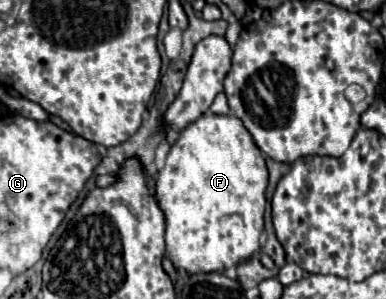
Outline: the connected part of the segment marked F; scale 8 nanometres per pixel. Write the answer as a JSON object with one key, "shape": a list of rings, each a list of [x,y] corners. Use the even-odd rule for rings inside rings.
{"shape":[[[206,111],[198,121],[186,125],[170,147],[166,165],[156,181],[156,199],[166,217],[166,249],[174,267],[182,267],[188,273],[210,273],[250,259],[252,253],[260,249],[260,235],[264,231],[262,215],[266,205],[266,185],[268,171],[264,155],[238,117]]]}

